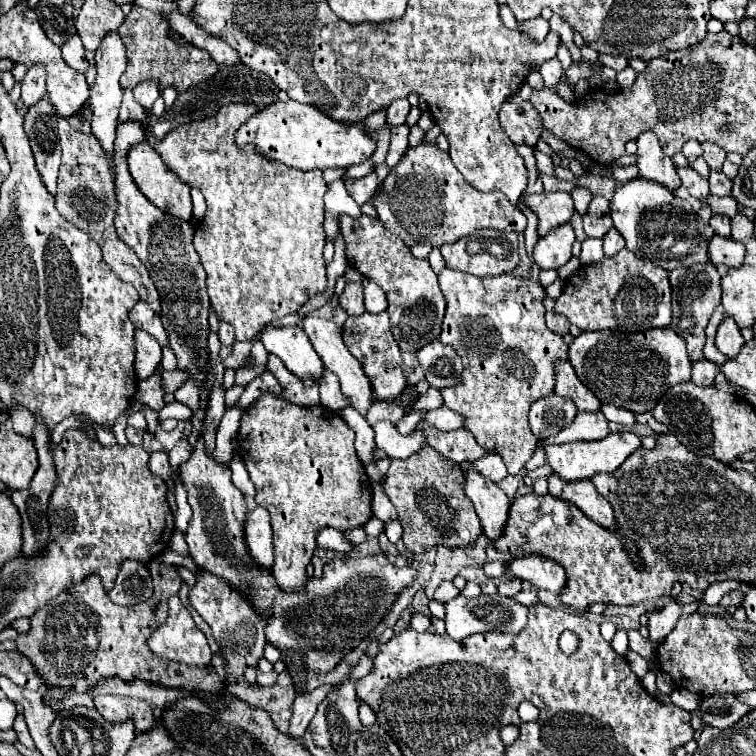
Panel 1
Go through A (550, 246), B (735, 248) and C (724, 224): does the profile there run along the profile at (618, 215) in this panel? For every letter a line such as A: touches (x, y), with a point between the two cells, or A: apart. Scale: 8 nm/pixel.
A: apart
B: touches (708, 248)
C: touches (712, 229)

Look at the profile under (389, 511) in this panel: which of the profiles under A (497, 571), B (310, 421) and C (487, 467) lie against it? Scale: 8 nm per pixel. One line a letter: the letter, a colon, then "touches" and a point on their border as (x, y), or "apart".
A: apart
B: touches (371, 499)
C: apart

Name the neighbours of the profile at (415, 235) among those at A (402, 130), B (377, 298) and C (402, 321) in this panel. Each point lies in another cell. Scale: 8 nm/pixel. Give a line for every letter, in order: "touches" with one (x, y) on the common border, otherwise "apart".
A: touches (400, 158)
B: apart
C: touches (392, 232)

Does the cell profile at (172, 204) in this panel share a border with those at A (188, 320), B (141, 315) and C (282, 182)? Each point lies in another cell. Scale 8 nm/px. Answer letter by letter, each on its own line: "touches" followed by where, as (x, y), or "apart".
A: touches (142, 191)
B: apart
C: touches (167, 167)

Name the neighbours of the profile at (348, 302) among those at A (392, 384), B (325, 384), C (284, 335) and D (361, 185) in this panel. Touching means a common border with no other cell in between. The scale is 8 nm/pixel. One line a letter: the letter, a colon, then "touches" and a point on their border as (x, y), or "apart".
A: touches (357, 314)
B: apart
C: apart
D: apart

